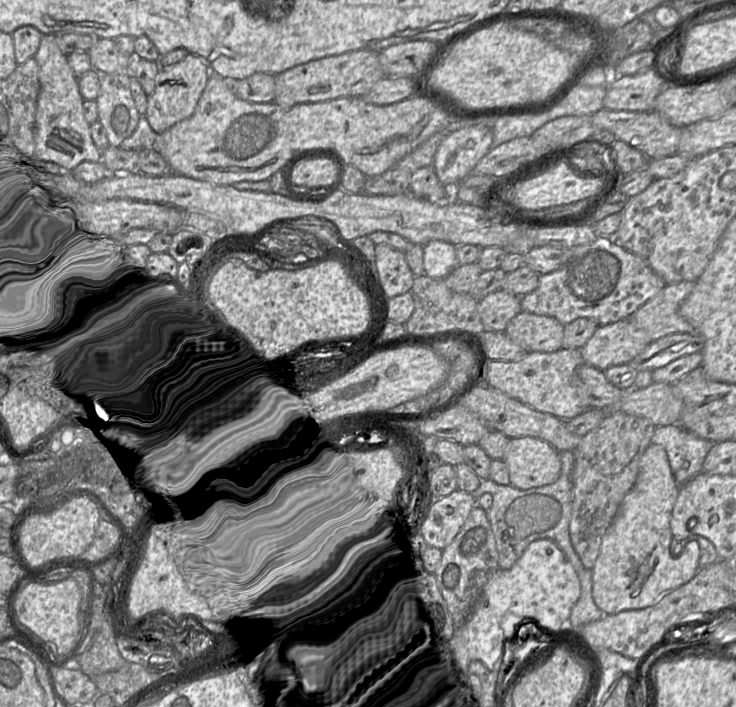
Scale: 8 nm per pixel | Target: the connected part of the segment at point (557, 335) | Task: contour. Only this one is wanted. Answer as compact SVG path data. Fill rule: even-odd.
M518 313L501 332L524 354L549 354L561 350L563 326L553 319Z

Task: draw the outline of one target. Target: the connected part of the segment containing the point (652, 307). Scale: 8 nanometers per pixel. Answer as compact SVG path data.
M695 282L667 284L656 296L627 318L646 336L647 344L676 333L695 333L692 325L679 314L679 307L691 293Z

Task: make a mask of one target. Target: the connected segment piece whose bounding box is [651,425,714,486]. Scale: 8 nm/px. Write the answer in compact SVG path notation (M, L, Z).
M678 425L657 427L651 443L663 447L679 486L702 472L704 459L714 443L692 435Z

